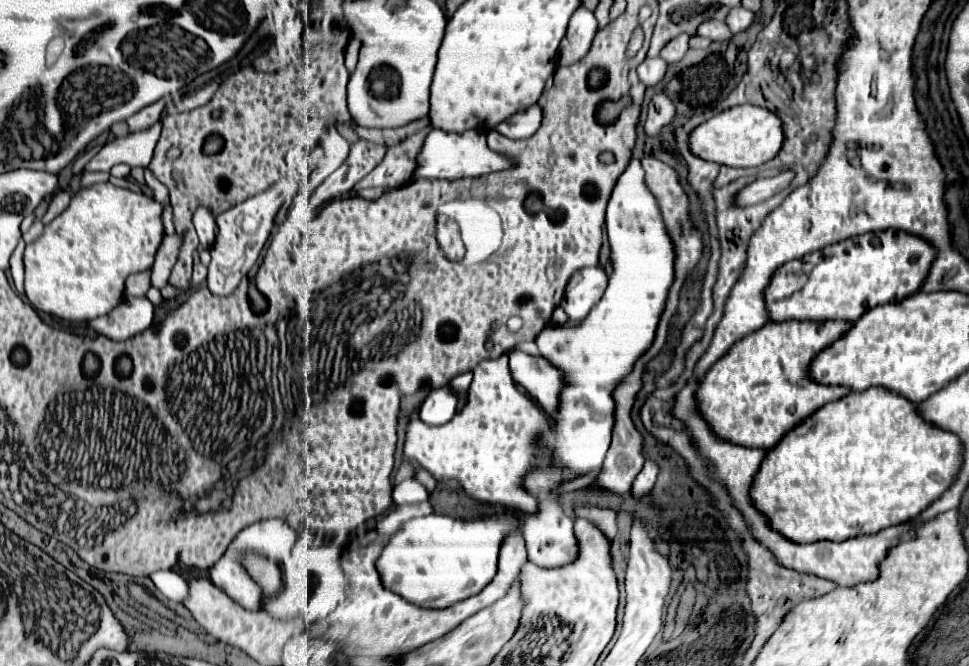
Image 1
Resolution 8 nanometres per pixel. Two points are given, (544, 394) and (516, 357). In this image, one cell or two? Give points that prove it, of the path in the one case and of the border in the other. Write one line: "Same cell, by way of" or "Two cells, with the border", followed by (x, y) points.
Same cell, by way of (530, 377)

